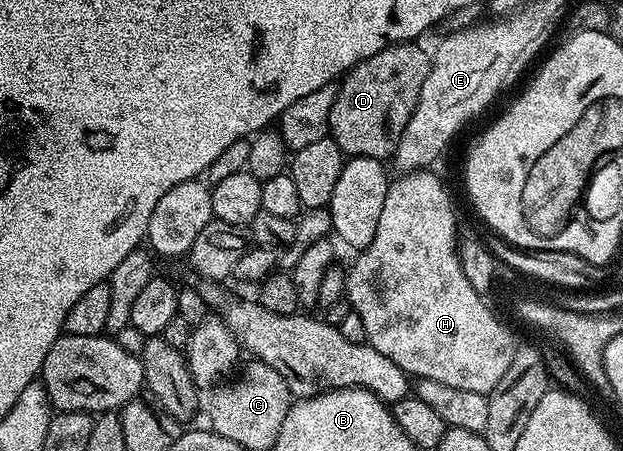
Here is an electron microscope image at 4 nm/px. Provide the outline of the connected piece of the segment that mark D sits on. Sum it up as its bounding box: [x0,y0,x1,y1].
[329,42,431,160]

